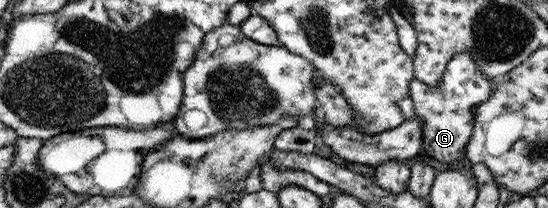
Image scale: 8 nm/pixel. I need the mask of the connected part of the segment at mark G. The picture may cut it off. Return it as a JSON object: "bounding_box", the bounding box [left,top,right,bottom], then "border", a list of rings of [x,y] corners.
{"bounding_box":[409,52,493,166],"border":[[[469,52],[455,54],[444,71],[444,80],[437,87],[429,87],[414,79],[409,84],[415,105],[415,117],[423,121],[423,150],[419,154],[432,156],[444,166],[456,166],[466,161],[468,142],[476,128],[476,110],[493,93],[492,81],[477,71]]]}

